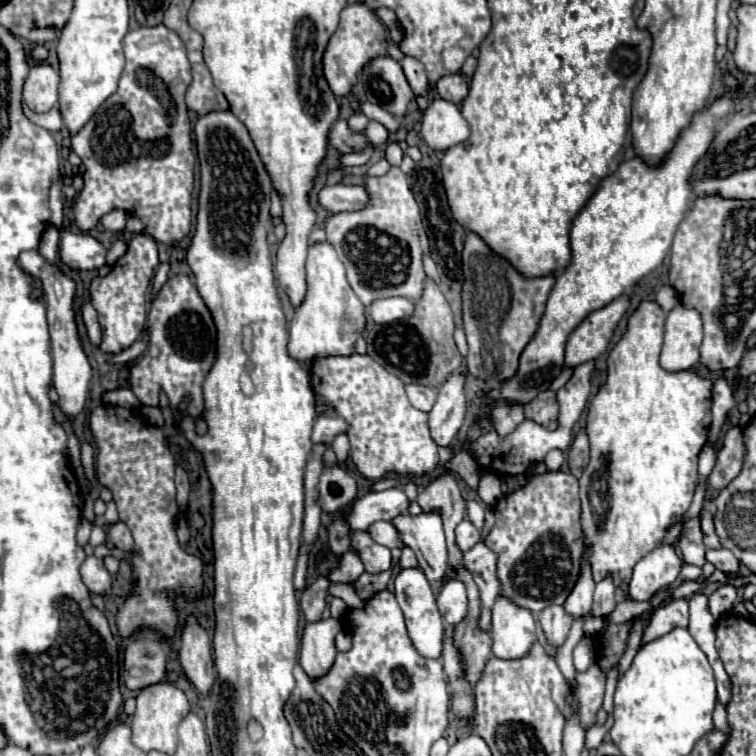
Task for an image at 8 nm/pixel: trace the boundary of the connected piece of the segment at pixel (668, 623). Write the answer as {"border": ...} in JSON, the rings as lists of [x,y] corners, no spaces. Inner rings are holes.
{"border":[[[674,599],[670,605],[654,611],[648,627],[644,629],[640,645],[660,639],[662,635],[670,633],[676,627],[688,627],[688,601],[686,599]]]}

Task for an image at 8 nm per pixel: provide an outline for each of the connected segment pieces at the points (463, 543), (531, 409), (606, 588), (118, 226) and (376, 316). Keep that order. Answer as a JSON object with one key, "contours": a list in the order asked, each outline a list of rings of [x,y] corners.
{"contours":[[[[468,519],[460,521],[456,527],[456,545],[460,547],[460,551],[472,549],[478,541],[480,541],[480,531]]],[[[548,389],[546,393],[540,393],[530,405],[524,407],[524,415],[530,421],[536,421],[538,425],[546,429],[556,429],[558,427],[558,401],[556,401],[556,391]]],[[[606,577],[604,581],[596,583],[596,591],[594,591],[594,605],[592,605],[592,615],[594,617],[608,617],[614,607],[616,607],[616,597],[614,597],[614,583],[610,581],[610,577]]],[[[116,209],[116,211],[110,211],[102,217],[102,225],[108,231],[122,231],[124,225],[126,225],[126,219],[128,219],[128,215],[124,211]]],[[[388,297],[388,299],[378,299],[374,301],[374,305],[368,307],[370,309],[370,317],[378,323],[378,325],[388,325],[392,321],[400,321],[400,319],[408,319],[414,313],[414,305],[406,299],[406,297]]]]}

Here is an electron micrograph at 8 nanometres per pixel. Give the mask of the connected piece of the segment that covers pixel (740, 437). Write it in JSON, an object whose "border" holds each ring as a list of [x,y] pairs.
{"border":[[[730,427],[724,437],[722,445],[716,453],[716,465],[712,473],[708,475],[706,481],[706,495],[704,495],[704,505],[714,501],[718,493],[740,473],[744,455],[746,455],[746,445],[744,445],[744,433],[740,427]]]}

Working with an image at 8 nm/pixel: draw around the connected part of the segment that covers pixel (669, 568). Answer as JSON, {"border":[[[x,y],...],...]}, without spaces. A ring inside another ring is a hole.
{"border":[[[664,545],[648,553],[632,573],[630,597],[634,601],[650,599],[660,587],[672,583],[680,573],[680,559],[672,545]]]}

